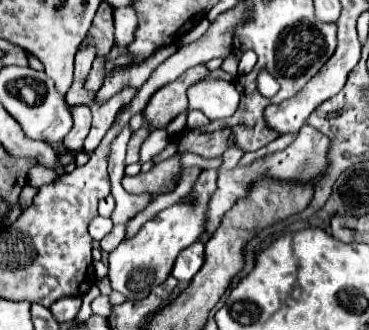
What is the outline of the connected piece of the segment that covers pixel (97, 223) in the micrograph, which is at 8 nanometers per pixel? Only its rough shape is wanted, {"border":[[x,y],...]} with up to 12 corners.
{"border":[[96,216],[90,222],[94,246],[112,230],[112,220]]}

